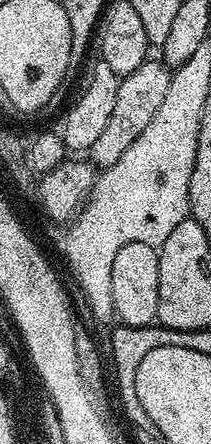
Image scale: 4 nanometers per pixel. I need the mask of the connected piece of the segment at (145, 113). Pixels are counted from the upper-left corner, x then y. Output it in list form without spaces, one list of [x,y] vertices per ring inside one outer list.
[[[155,57],[148,58],[147,62],[133,69],[133,73],[120,78],[113,113],[109,116],[109,122],[105,124],[104,131],[97,136],[97,141],[93,141],[89,152],[90,162],[96,168],[117,165],[119,158],[125,154],[125,149],[129,149],[129,145],[137,141],[137,136],[145,130],[145,125],[153,121],[157,108],[165,102],[165,93],[169,93],[170,80],[171,71],[167,64]]]

